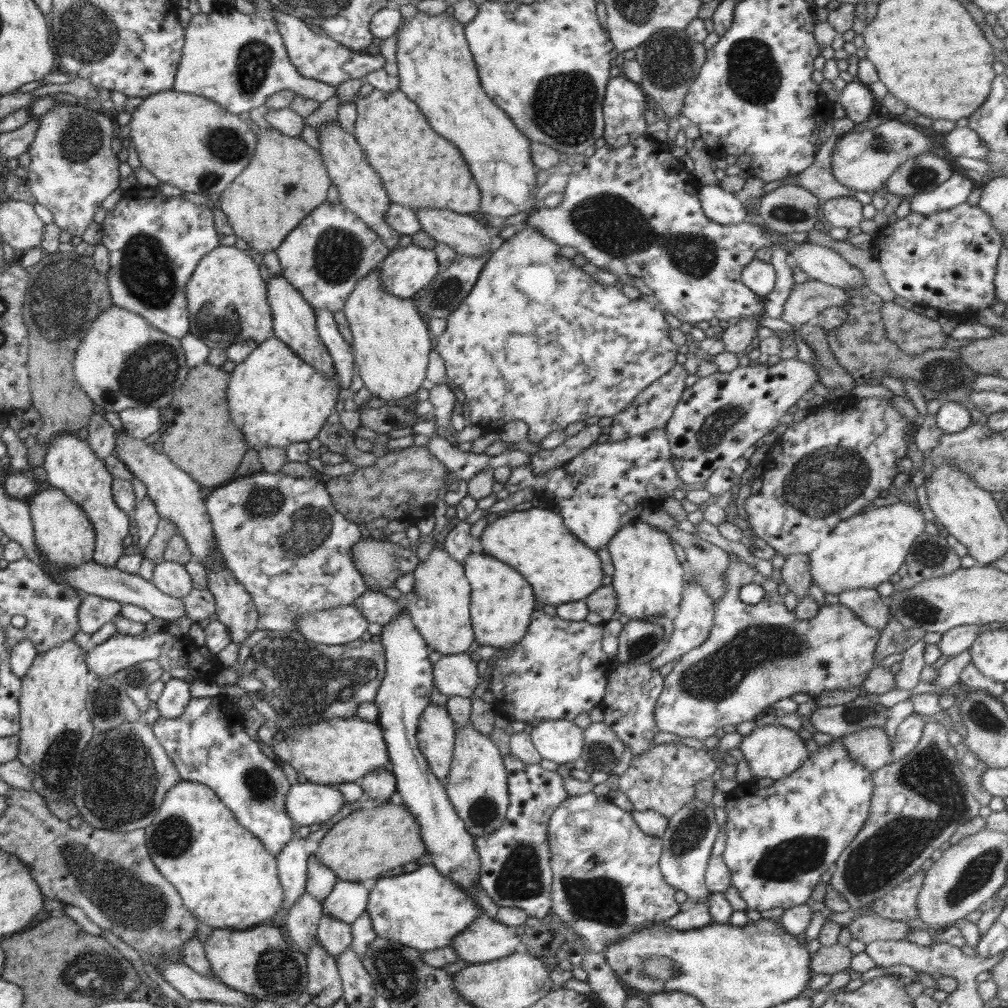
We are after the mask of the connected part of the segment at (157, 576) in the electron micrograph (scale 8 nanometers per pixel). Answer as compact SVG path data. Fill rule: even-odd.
M159 560L154 567L152 584L164 594L184 598L192 589L190 573L179 562Z

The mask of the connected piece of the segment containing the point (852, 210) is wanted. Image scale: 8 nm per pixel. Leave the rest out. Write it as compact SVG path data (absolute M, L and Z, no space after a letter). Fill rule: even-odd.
M855 197L831 198L824 201L822 213L826 222L835 228L854 228L863 221L863 205Z

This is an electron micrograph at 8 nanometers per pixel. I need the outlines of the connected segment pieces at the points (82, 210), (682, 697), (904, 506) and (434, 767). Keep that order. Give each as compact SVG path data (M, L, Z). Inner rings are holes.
M67 99L60 101L44 116L37 118L39 127L29 146L31 156L26 178L30 190L37 203L48 208L53 214L53 223L62 231L70 232L73 237L82 237L93 222L94 215L101 207L105 198L112 194L121 180L119 158L112 151L112 136L117 133L114 116L108 117L102 113L96 104L80 100Z
M733 553L730 558L731 566L725 574L727 589L716 603L709 637L706 642L678 658L664 679L664 690L654 710L656 727L662 732L704 742L726 725L736 727L742 722L755 721L764 709L795 694L804 693L815 699L824 690L862 688L868 673L876 667L874 651L880 638L879 628L864 624L853 610L840 603L824 604L814 618L800 620L794 611L786 609L783 598L778 595L779 581L764 577L754 565L742 562ZM749 582L765 590L762 600L757 604L746 604L738 597L740 588Z
M898 501L893 505L872 508L846 520L840 521L834 530L822 539L809 554L809 573L811 582L815 582L825 593L838 595L843 590L876 588L882 582L888 582L892 574L901 567L908 551L920 533L925 531L926 520L920 506Z
M428 705L418 721L418 747L437 779L445 784L452 765L457 727L445 706Z

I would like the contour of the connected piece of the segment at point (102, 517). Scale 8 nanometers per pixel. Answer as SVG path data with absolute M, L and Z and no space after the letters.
M63 430L47 445L47 453L42 466L46 471L49 487L62 490L72 502L75 502L89 518L95 532L93 561L102 566L115 566L123 555L122 540L133 534L131 516L118 508L112 494L112 474L106 469L87 439L78 439L77 432Z

